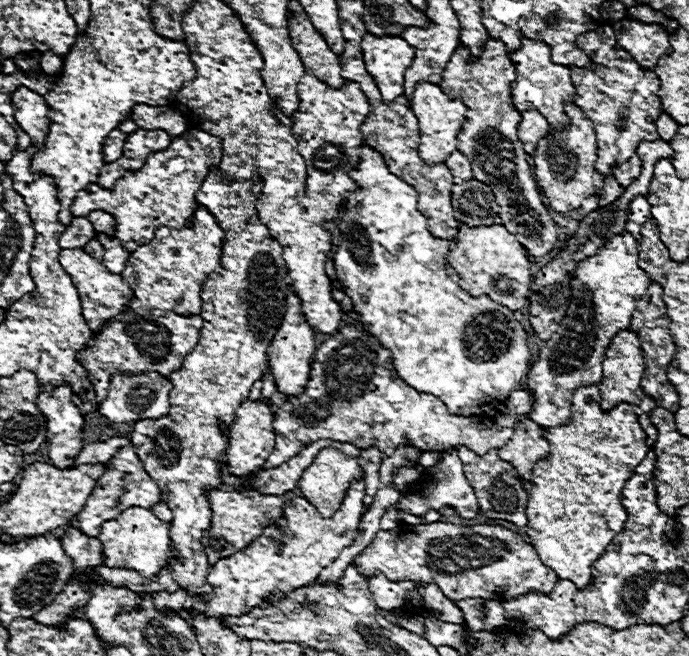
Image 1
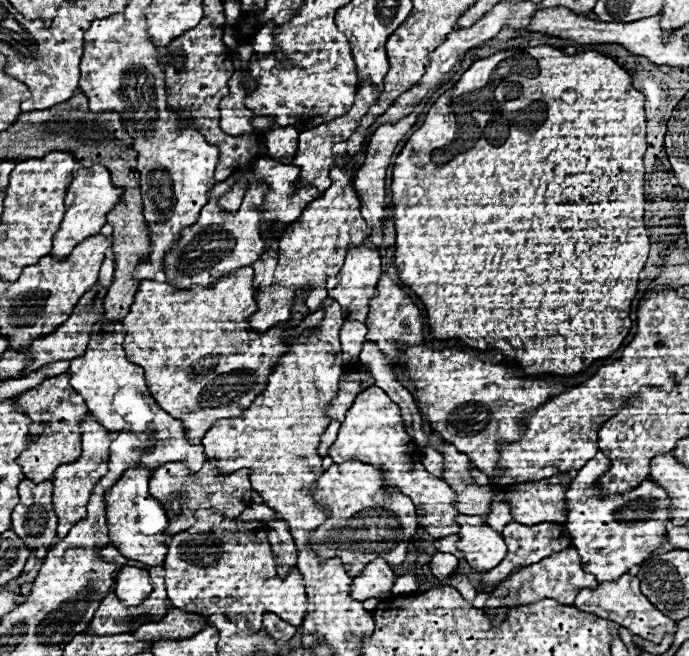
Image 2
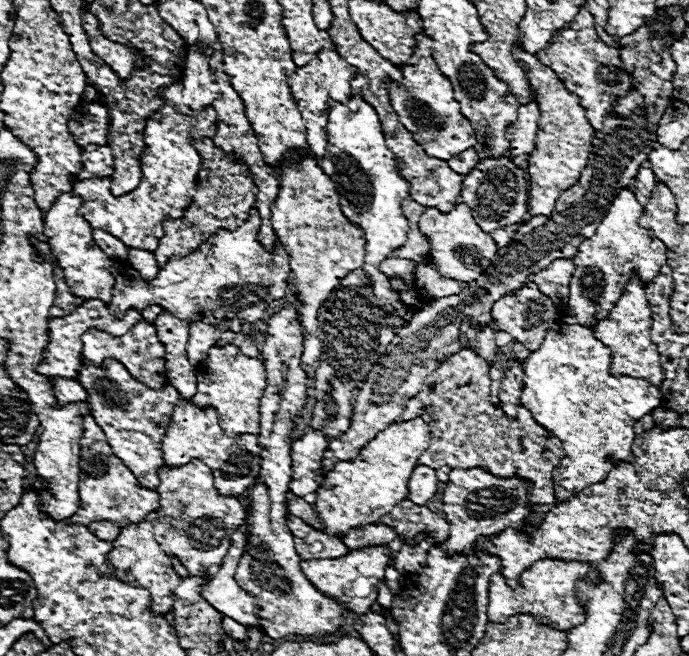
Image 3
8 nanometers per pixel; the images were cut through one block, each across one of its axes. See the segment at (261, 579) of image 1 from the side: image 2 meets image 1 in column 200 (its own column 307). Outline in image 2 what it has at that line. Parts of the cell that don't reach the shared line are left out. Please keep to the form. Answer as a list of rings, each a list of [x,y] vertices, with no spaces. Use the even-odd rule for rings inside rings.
[[[298,568],[290,570],[284,578],[274,576],[266,580],[262,588],[262,604],[266,612],[278,614],[292,626],[300,626],[306,616],[308,602],[304,592],[304,580]]]

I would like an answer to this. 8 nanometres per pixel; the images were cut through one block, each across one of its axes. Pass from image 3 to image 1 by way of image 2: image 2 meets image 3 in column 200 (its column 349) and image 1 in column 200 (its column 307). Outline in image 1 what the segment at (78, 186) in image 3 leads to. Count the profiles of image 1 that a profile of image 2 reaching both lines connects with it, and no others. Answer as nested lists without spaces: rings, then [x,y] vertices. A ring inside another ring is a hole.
[[[190,128],[188,134],[184,134],[184,138],[174,138],[168,150],[152,154],[146,160],[144,168],[120,178],[112,190],[104,190],[98,184],[88,186],[88,190],[82,190],[76,196],[76,202],[72,204],[72,214],[88,216],[88,212],[92,210],[112,214],[116,222],[114,236],[120,238],[124,250],[134,252],[138,246],[154,238],[154,230],[158,226],[182,228],[188,224],[188,220],[194,216],[198,208],[194,194],[204,182],[208,166],[220,164],[220,154],[222,150],[218,138],[212,138],[208,132]]]

